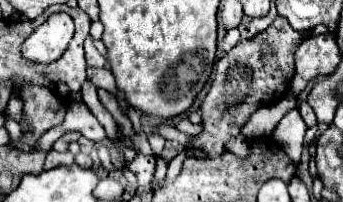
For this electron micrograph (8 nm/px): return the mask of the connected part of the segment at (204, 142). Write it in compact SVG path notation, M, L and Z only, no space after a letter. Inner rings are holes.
M277 17L263 33L259 33L251 39L239 41L229 53L225 53L225 57L221 57L217 61L215 79L209 87L209 93L205 95L205 99L201 103L203 131L199 135L191 137L191 141L185 145L185 149L203 149L205 159L221 157L221 153L227 151L225 149L227 141L241 135L241 127L249 121L251 113L255 113L259 107L275 105L277 101L281 101L289 89L293 75L295 75L295 61L293 61L293 55L289 53L289 49L295 43L299 43L303 35L305 33L293 31L291 25L285 21L285 17ZM261 43L273 45L273 49L275 49L273 63L263 63L259 59Z

